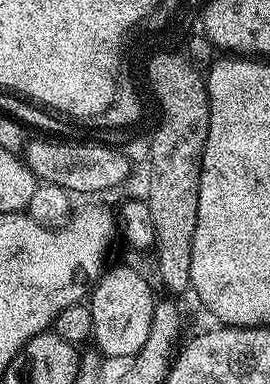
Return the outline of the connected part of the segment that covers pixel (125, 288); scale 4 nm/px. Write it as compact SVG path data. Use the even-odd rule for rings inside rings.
M119 263L116 269L109 269L94 282L89 293L93 315L91 331L94 340L99 340L97 348L104 358L130 359L141 351L141 347L145 347L145 339L149 339L149 323L153 323L153 307L157 297L151 294L152 282L141 279L141 275L125 263Z

